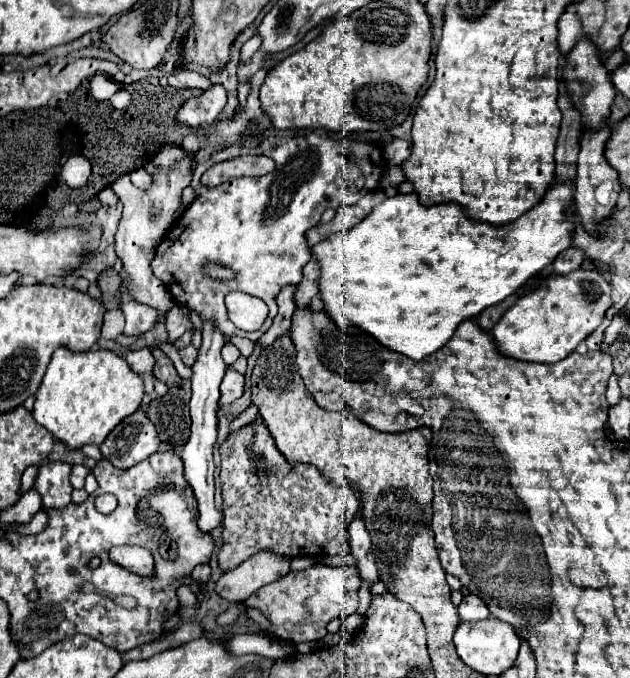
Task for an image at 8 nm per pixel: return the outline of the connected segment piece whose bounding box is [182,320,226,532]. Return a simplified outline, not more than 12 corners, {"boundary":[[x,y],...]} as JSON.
{"boundary":[[202,322],[192,366],[192,434],[184,476],[198,500],[198,526],[212,532],[218,398],[224,334]]}

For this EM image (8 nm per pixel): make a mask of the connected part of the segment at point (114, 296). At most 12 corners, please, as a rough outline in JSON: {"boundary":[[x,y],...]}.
{"boundary":[[112,268],[98,276],[104,306],[120,306],[122,276]]}

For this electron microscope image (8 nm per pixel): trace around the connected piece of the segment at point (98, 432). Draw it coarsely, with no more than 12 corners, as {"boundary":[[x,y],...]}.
{"boundary":[[60,346],[38,424],[100,446],[140,408],[144,380],[116,352]]}

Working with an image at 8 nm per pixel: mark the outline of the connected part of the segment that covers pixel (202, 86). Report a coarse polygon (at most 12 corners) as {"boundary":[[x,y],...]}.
{"boundary":[[184,68],[168,76],[174,88],[208,90],[212,82],[200,72]]}

